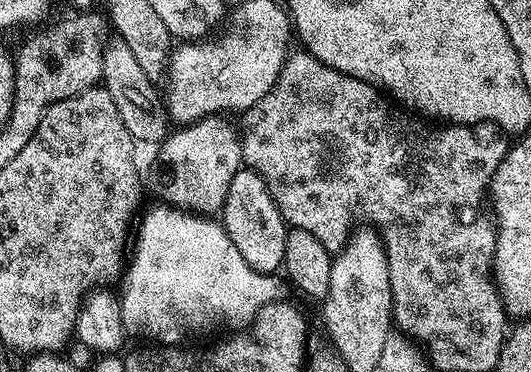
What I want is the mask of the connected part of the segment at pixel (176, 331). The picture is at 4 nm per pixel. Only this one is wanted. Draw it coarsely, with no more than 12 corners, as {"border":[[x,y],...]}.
{"border":[[154,204],[122,325],[174,348],[279,297],[213,217]]}

